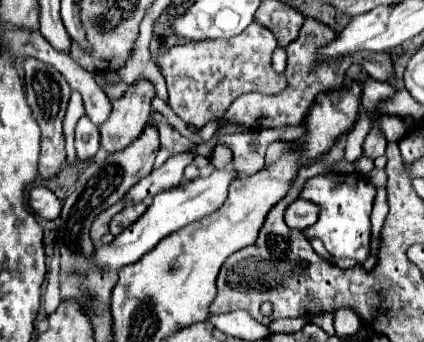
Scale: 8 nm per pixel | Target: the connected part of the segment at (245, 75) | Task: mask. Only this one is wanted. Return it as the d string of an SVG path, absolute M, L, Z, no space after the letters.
M252 22L244 34L236 38L216 38L204 42L186 42L172 46L156 58L170 94L170 108L190 126L202 130L208 122L224 116L228 106L246 92L280 94L286 88L286 78L272 68L272 52L278 46L272 32L258 22Z

